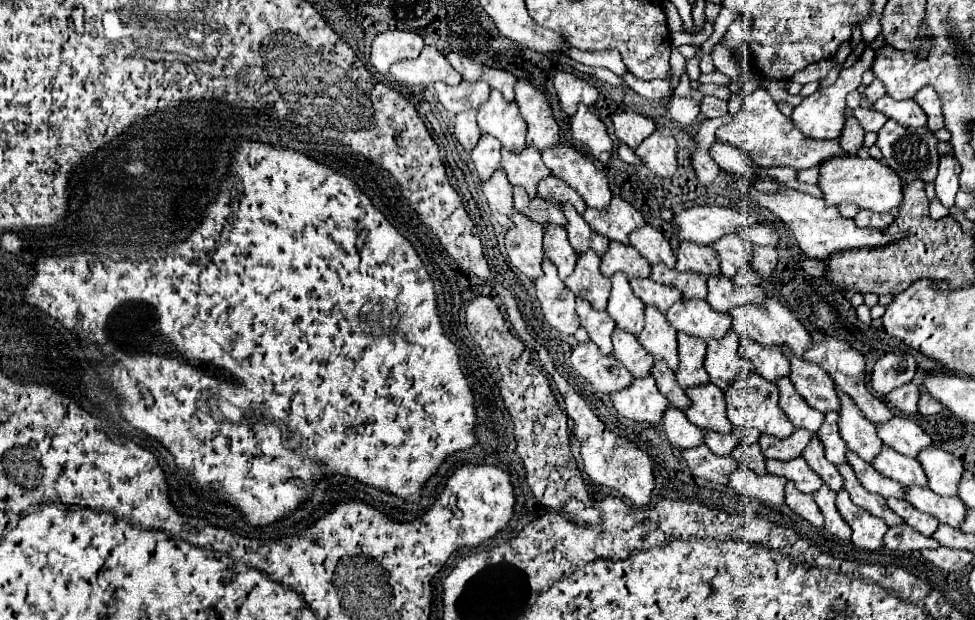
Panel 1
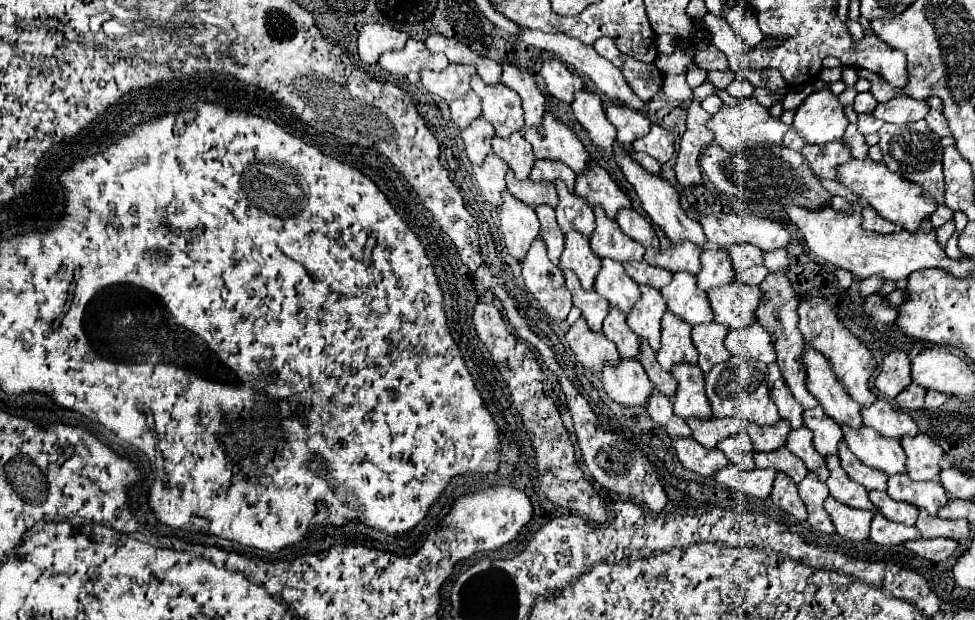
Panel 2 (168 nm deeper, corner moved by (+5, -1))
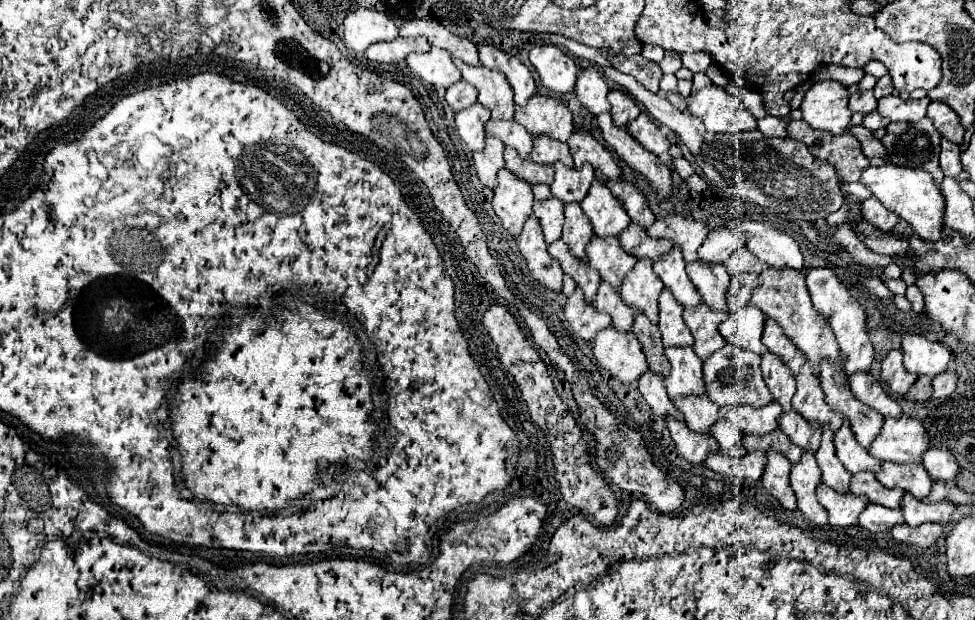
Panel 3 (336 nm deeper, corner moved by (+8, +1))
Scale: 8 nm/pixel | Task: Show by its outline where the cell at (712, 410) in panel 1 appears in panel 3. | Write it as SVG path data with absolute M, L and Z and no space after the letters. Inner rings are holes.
M664 347L664 355L670 361L670 373L664 379L670 399L702 395L706 391L702 359L694 353L692 347Z

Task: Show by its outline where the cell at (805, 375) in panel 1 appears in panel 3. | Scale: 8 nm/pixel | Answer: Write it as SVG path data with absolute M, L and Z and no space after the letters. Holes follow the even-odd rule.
M766 319L762 343L768 347L768 351L780 355L782 361L792 369L792 373L800 371L800 365L804 363L804 355L796 351L796 345L784 335L784 331L780 331L780 327L772 319Z

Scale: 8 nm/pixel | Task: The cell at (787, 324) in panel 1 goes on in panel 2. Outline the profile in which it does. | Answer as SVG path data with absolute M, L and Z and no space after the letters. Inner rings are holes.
M733 281L723 287L715 287L707 293L715 321L727 325L729 329L739 329L757 323L757 307L763 301L763 291L759 287L749 287Z

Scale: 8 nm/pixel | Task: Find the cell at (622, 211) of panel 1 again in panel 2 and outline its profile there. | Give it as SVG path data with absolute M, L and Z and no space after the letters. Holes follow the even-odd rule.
M589 163L589 173L577 177L575 195L589 201L591 209L603 207L611 219L617 219L621 209L631 209L629 197L615 185L609 173L595 163Z

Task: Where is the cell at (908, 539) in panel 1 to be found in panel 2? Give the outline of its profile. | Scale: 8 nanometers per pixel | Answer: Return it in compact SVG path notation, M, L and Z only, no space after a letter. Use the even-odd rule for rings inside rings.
M875 515L871 523L871 541L877 545L901 545L905 541L919 539L921 533L915 527L907 527L903 523L895 523L885 519L883 515Z

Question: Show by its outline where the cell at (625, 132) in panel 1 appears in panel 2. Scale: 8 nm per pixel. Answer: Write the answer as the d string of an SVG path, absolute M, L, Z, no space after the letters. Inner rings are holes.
M621 105L609 107L607 119L617 129L617 141L619 143L633 143L635 139L645 137L649 133L649 127L651 127L651 121L643 113L621 107Z

